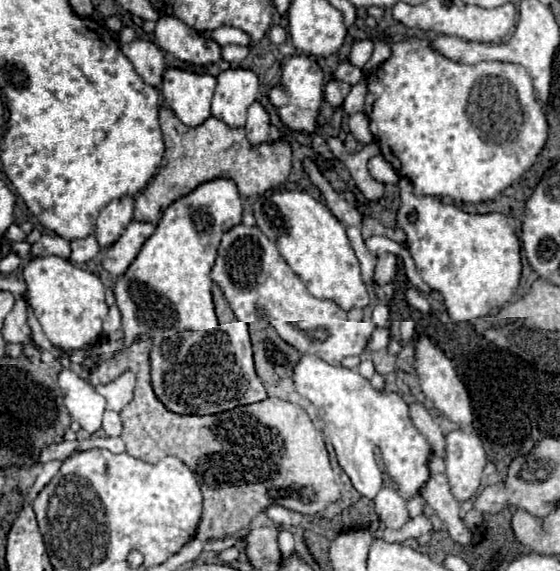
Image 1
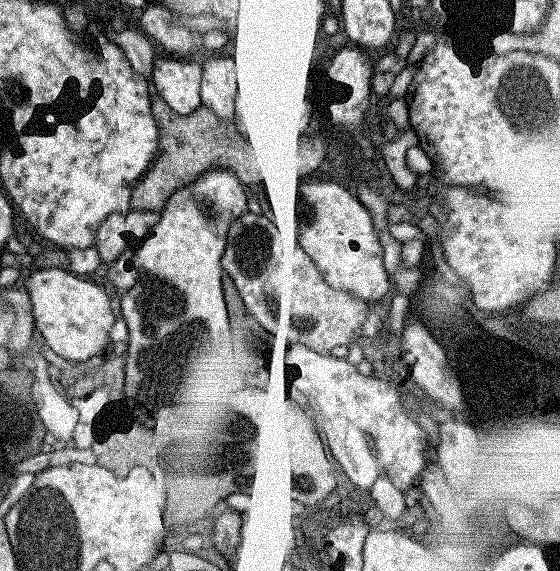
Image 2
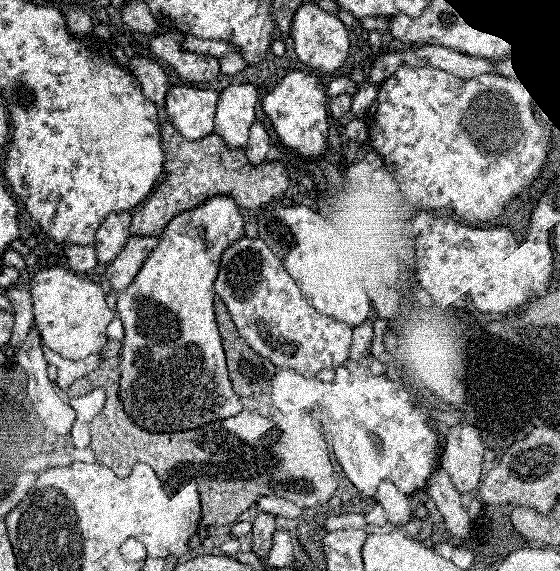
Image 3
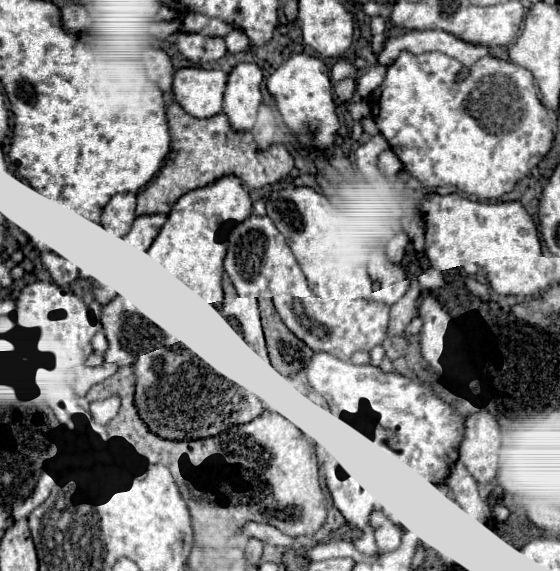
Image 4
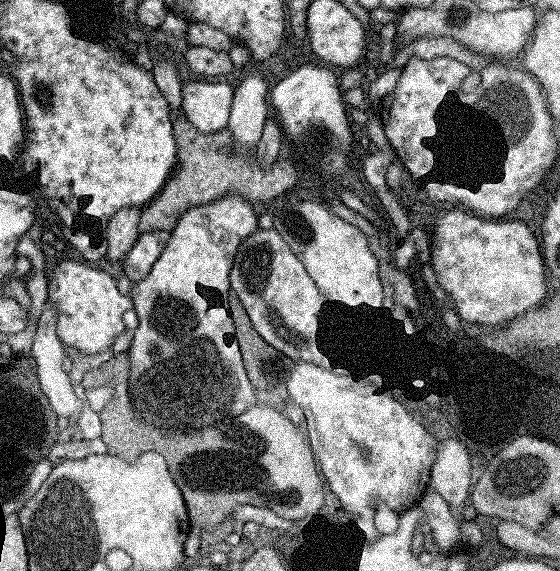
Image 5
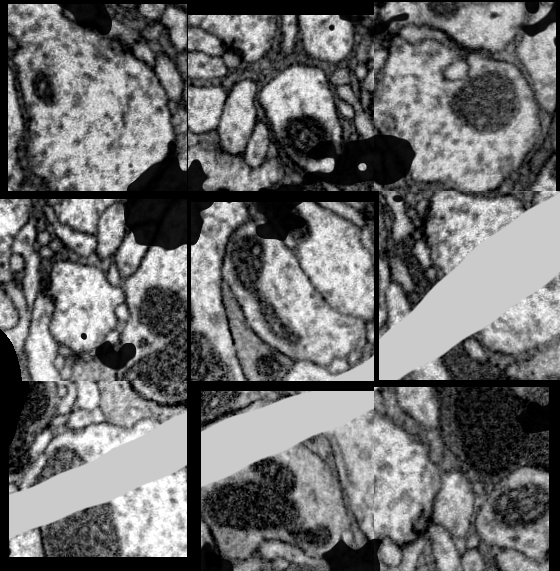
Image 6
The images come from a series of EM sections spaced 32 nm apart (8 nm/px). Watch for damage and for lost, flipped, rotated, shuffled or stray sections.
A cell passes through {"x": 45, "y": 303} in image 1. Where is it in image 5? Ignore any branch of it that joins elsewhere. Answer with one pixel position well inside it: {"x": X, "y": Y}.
{"x": 91, "y": 310}

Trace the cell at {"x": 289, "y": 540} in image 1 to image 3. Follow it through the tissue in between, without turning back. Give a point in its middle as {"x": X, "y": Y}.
{"x": 281, "y": 556}

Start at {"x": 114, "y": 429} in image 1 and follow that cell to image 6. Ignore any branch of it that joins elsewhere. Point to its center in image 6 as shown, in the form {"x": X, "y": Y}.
{"x": 88, "y": 393}

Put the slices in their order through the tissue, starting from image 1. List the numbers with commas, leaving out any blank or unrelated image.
1, 2, 3, 4, 5, 6

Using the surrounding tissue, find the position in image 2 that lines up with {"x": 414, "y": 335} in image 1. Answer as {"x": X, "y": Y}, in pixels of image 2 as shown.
{"x": 405, "y": 323}

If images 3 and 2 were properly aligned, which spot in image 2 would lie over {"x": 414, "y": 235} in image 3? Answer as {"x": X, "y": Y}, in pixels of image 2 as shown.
{"x": 444, "y": 214}

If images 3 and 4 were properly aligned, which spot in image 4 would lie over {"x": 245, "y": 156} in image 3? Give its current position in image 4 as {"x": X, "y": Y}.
{"x": 253, "y": 133}

